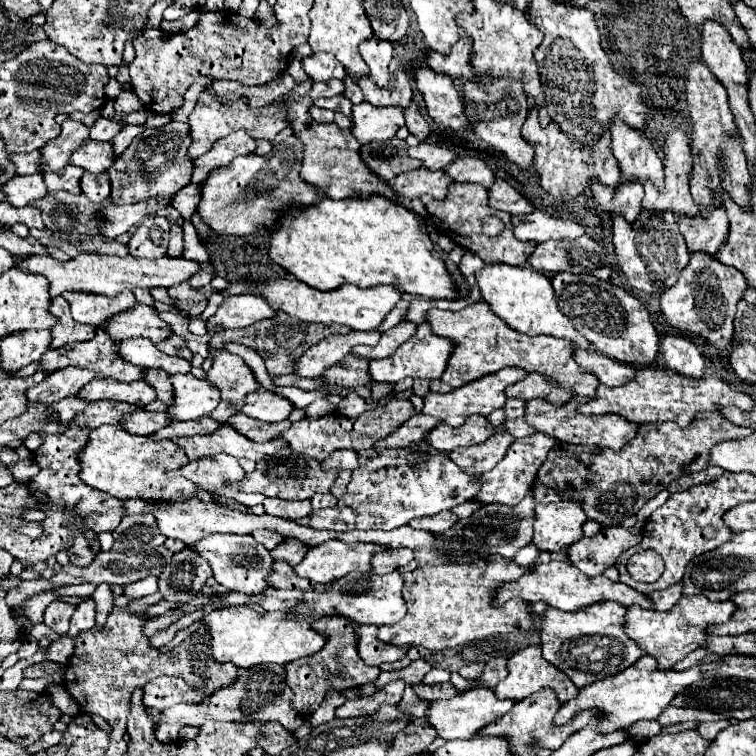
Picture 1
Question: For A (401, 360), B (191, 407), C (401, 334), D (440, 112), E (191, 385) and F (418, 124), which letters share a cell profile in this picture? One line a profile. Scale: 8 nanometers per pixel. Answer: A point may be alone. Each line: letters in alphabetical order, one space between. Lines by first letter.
A
B E
C
D
F

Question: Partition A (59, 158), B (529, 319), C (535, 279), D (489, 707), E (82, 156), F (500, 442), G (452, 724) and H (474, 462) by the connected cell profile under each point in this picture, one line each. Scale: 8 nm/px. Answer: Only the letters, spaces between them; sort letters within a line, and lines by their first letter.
A
B C
D G
E
F H

